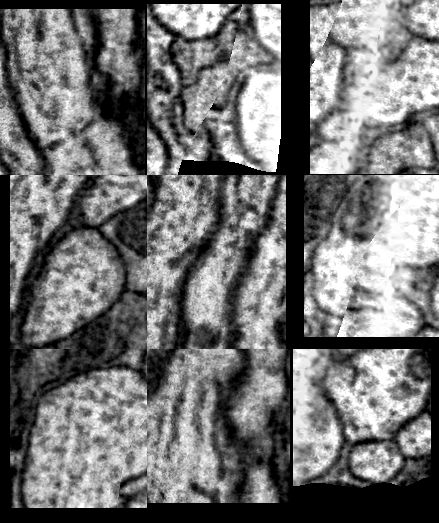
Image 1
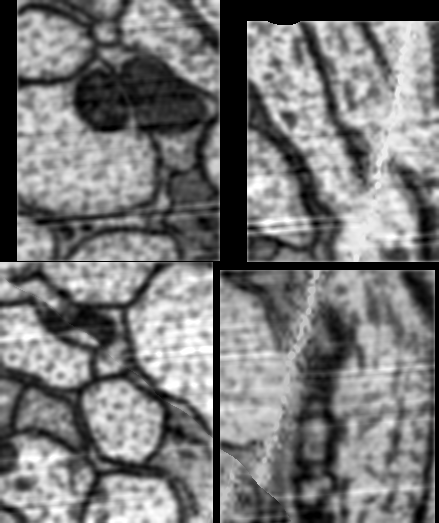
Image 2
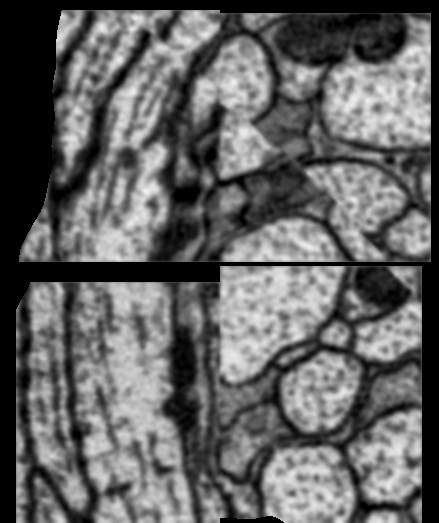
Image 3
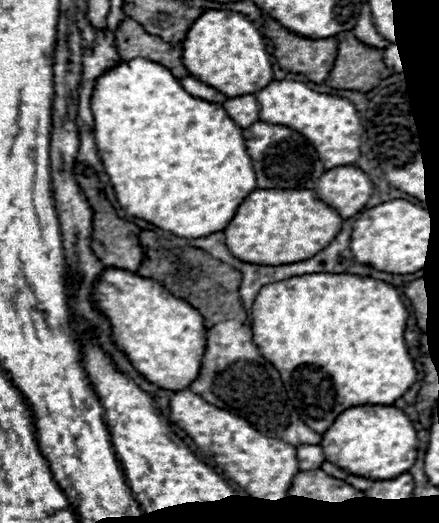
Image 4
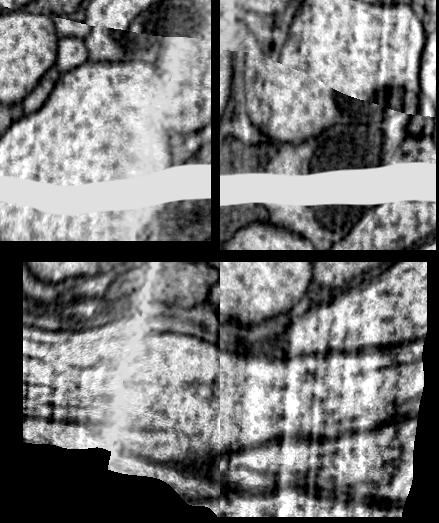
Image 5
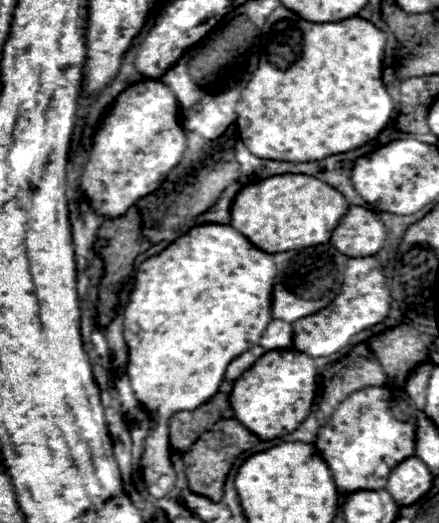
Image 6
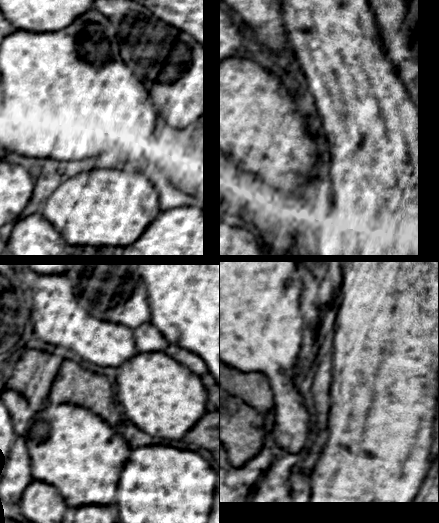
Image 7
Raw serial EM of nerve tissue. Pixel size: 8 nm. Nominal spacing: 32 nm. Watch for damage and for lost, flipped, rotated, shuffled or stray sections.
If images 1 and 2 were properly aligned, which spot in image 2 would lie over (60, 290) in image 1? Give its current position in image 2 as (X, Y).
(271, 188)

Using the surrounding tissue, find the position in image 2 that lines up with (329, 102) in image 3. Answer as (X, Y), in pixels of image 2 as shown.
(150, 172)

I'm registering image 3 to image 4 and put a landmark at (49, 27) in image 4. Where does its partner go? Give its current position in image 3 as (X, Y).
(176, 434)

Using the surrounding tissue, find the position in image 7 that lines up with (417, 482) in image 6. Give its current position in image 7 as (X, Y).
(35, 507)

